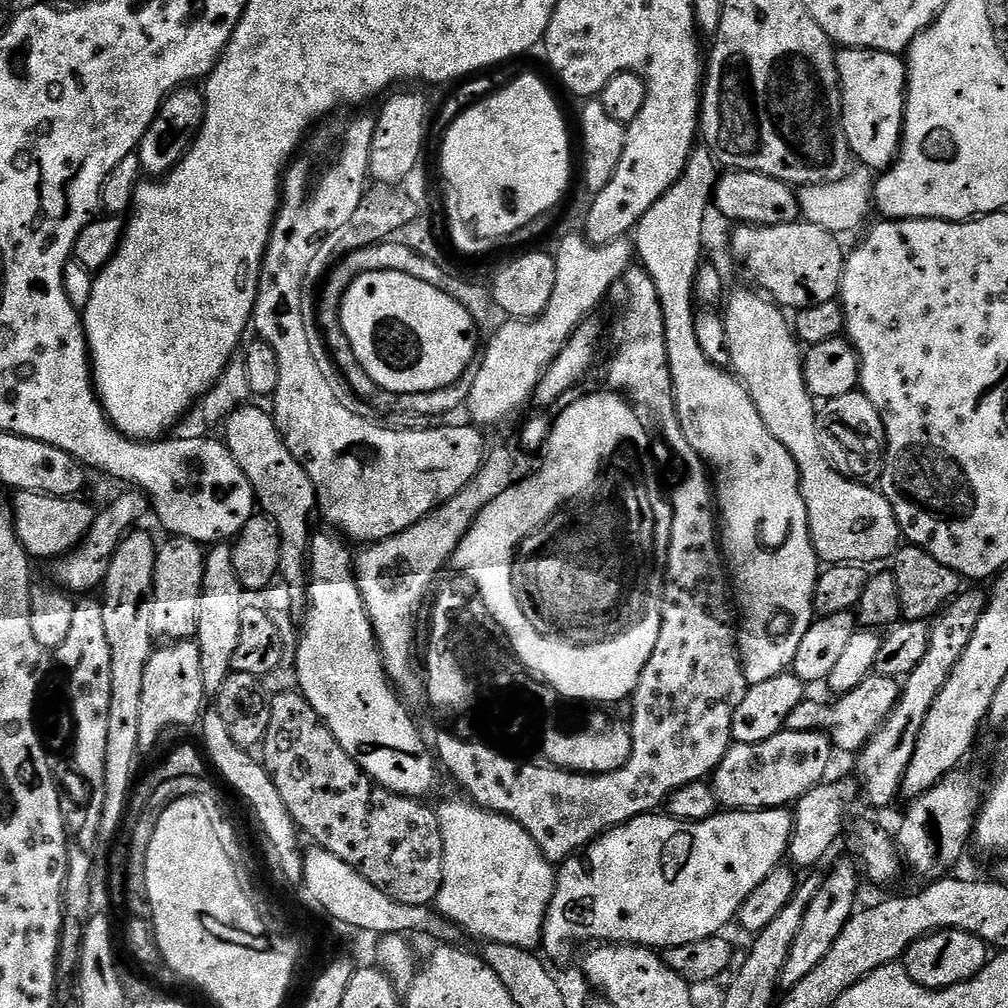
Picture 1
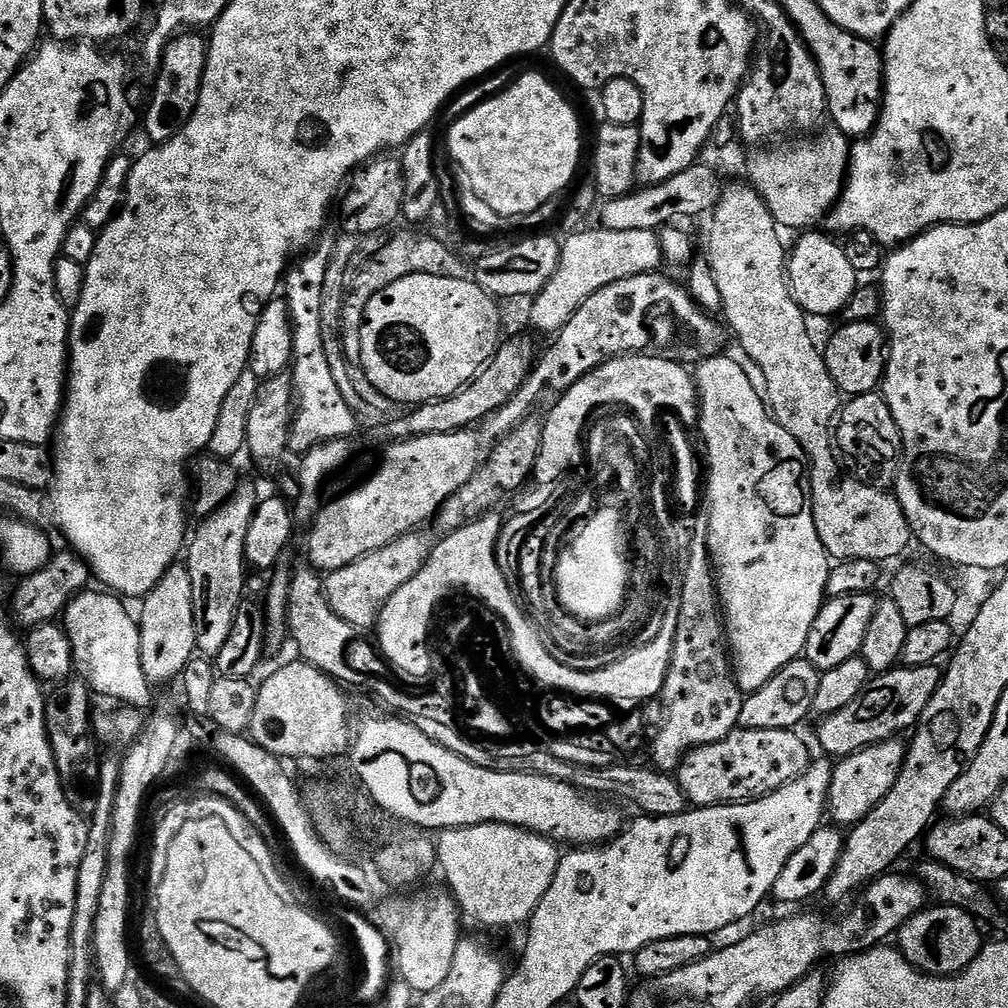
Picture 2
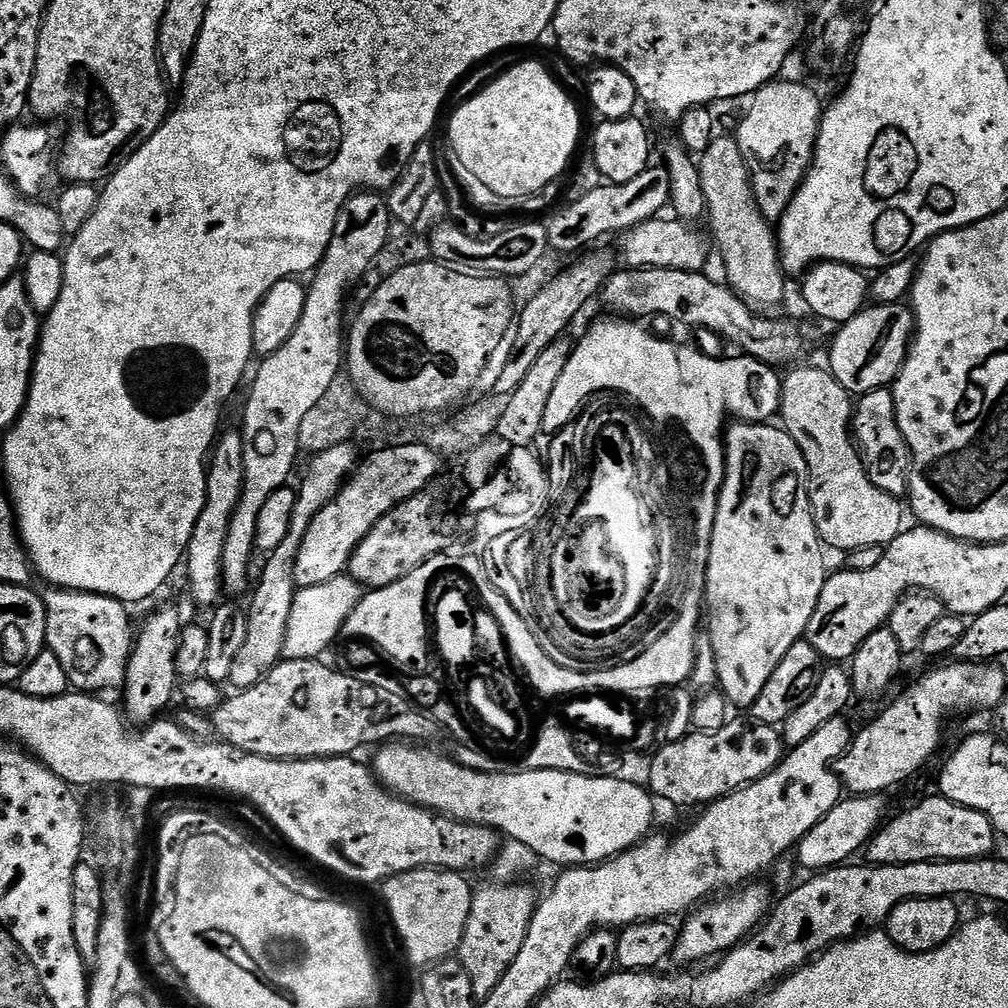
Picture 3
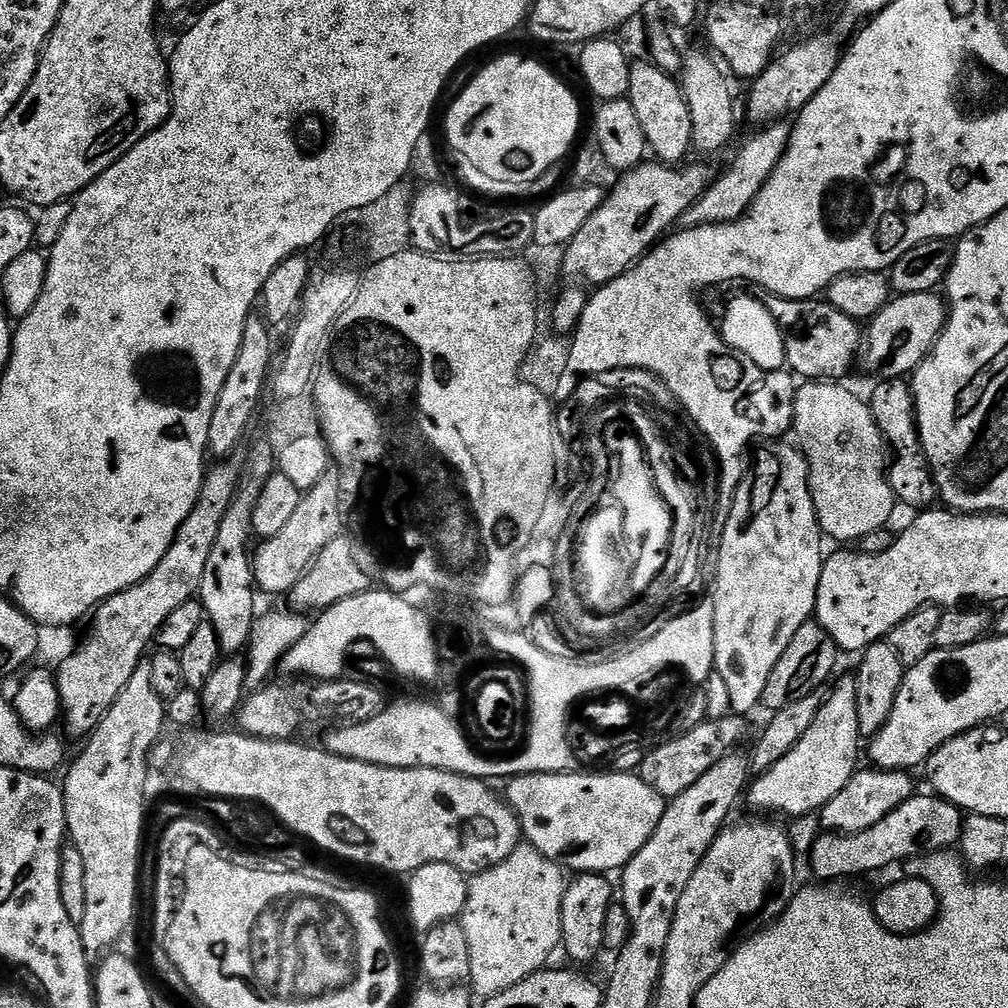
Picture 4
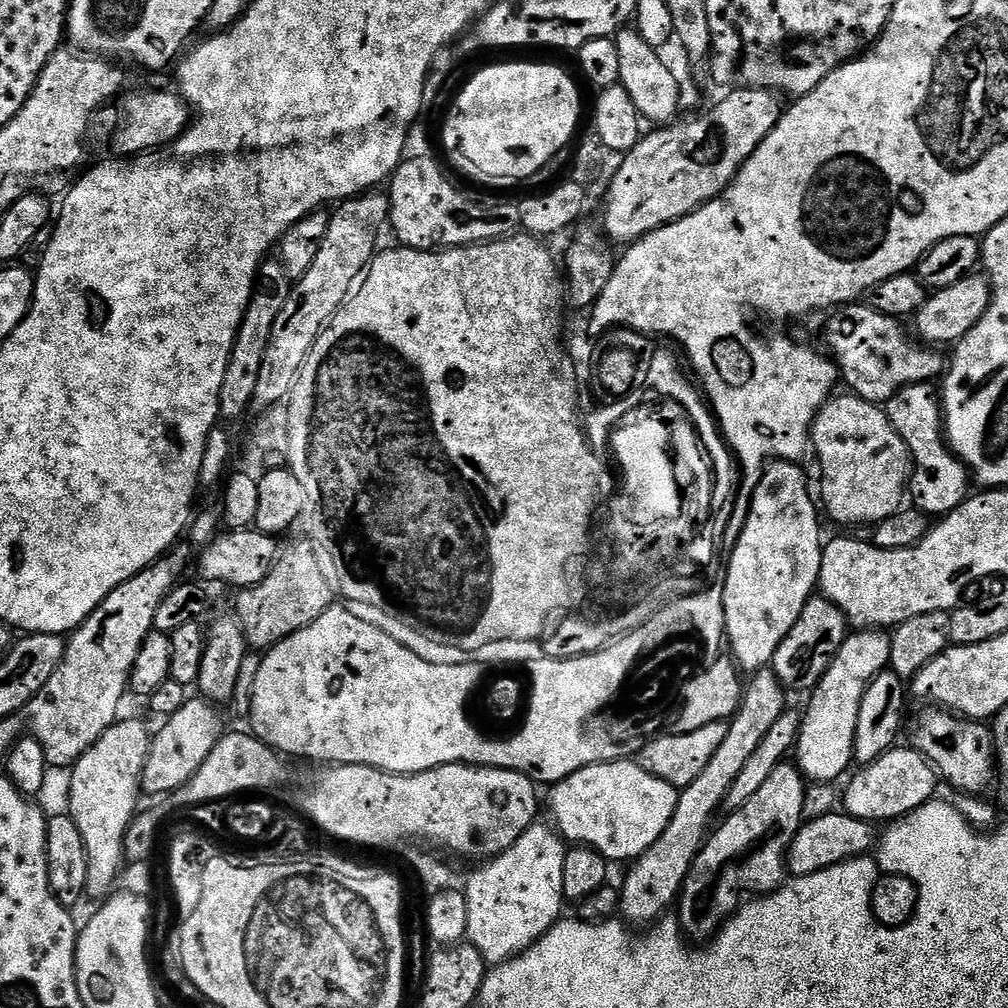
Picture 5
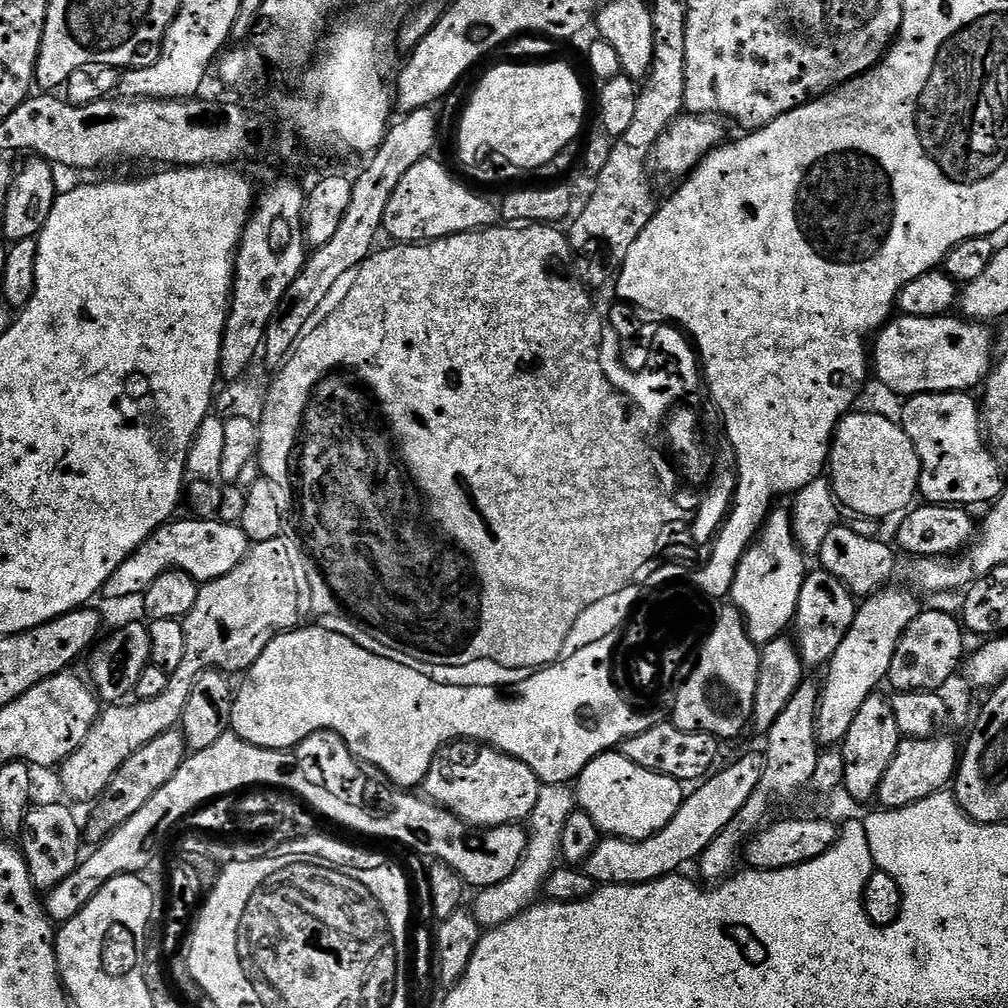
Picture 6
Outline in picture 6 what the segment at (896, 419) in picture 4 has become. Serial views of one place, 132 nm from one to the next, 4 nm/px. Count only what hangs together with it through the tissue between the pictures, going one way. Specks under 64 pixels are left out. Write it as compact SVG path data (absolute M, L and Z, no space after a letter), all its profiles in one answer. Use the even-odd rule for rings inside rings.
M923 392L903 401L898 423L910 434L914 450L918 450L919 495L924 496L927 503L988 506L1006 491L1004 476L996 461L997 453L986 439L982 412L974 397L966 392Z

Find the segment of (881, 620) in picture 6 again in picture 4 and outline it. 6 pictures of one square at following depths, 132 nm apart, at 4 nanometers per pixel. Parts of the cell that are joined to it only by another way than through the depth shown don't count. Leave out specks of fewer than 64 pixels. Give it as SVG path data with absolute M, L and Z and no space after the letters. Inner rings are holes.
M848 675L834 684L832 693L829 691L824 697L818 718L814 718L810 730L798 738L794 750L751 781L746 800L748 796L749 802L760 811L757 813L781 812L787 818L819 813L858 770L856 759L862 756L862 737L858 726L856 682Z

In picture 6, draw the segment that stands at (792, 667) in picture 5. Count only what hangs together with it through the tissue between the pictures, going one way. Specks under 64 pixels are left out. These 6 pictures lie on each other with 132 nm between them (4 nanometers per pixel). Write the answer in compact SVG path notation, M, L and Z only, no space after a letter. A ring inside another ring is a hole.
M823 570L809 571L802 582L802 594L798 594L794 639L800 649L800 657L809 669L827 665L832 655L842 646L842 638L850 630L856 617L857 597L834 574Z

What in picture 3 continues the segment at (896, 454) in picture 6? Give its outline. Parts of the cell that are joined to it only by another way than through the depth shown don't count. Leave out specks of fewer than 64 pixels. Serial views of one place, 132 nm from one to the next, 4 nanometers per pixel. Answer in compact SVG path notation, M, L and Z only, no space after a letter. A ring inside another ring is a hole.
M804 366L793 367L789 371L793 372L783 377L778 416L779 419L784 419L782 421L784 431L790 434L790 438L794 438L794 442L798 442L798 450L802 450L806 458L808 497L820 539L829 549L837 548L841 554L853 552L862 546L879 544L886 546L894 537L900 535L905 527L904 512L900 509L901 501L895 496L878 490L878 486L874 486L874 482L870 482L866 474L864 460L860 457L860 449L856 446L851 429L853 397L832 377L831 371L823 367L822 369L800 367Z

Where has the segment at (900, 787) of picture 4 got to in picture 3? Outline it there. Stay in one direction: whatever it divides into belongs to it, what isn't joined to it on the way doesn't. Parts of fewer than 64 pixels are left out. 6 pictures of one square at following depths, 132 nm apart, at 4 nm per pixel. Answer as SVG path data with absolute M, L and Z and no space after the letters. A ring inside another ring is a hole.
M880 794L849 795L847 798L841 798L834 806L834 810L830 810L830 814L826 814L826 818L822 818L822 822L818 822L818 826L814 826L814 830L807 832L800 840L794 852L799 867L809 868L807 871L815 874L825 868L835 868L849 863L855 857L852 855L859 848L861 851L881 827L885 819L884 799L885 797Z

